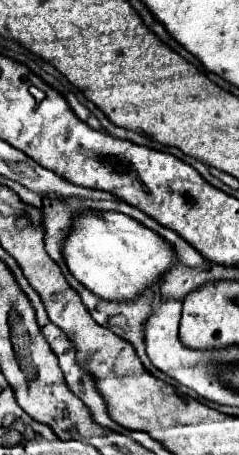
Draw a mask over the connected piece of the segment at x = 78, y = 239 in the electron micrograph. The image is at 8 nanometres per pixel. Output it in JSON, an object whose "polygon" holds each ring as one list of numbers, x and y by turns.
{"polygon":[[115,211,79,215,71,235,63,243,63,255,73,277,107,301,135,301,153,285,161,285,165,273,179,263,175,249,163,237,135,223,129,215]]}

